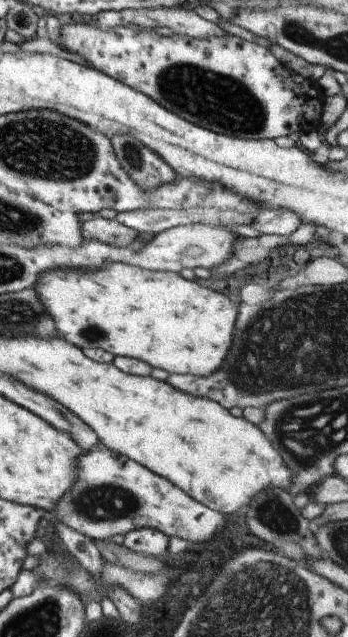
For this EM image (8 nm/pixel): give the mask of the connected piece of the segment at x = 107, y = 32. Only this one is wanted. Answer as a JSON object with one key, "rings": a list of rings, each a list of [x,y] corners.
{"rings":[[[74,20],[70,23],[62,24],[59,27],[59,33],[61,35],[63,49],[68,53],[72,53],[72,55],[78,55],[78,57],[80,57],[82,61],[85,61],[88,66],[111,77],[113,80],[118,80],[120,83],[126,84],[130,89],[145,94],[156,103],[161,104],[161,106],[165,107],[168,111],[178,115],[178,117],[190,121],[190,123],[196,123],[196,125],[200,125],[200,127],[206,127],[206,129],[210,129],[210,131],[222,133],[222,121],[224,121],[224,135],[242,137],[242,139],[252,139],[252,125],[256,125],[256,139],[274,139],[275,137],[284,137],[284,135],[288,136],[290,133],[294,133],[294,131],[301,133],[303,130],[314,130],[318,123],[320,123],[319,119],[324,97],[322,96],[318,85],[281,64],[276,60],[276,57],[272,55],[269,49],[266,49],[264,46],[262,47],[257,43],[253,43],[252,41],[241,39],[236,35],[220,34],[219,36],[213,35],[205,38],[188,38],[186,36],[181,36],[180,34],[166,36],[159,35],[152,30],[148,31],[148,29],[144,28],[140,30],[132,24],[115,28],[100,28],[91,21],[75,22]]]}

